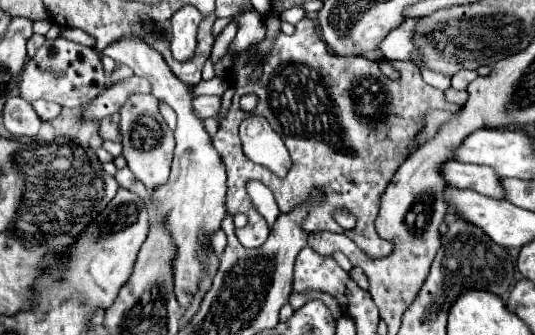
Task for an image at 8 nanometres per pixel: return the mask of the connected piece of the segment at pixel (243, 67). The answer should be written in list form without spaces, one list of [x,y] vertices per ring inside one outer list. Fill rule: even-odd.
[[[310,17],[298,21],[292,35],[278,33],[266,57],[260,57],[258,49],[254,49],[254,53],[242,51],[232,59],[232,67],[226,75],[230,87],[234,87],[234,99],[226,121],[222,121],[212,143],[228,173],[226,211],[230,215],[244,213],[248,217],[248,225],[236,229],[236,237],[244,247],[260,247],[268,237],[266,219],[254,211],[244,189],[246,181],[256,179],[274,193],[276,203],[284,213],[302,203],[312,187],[326,191],[326,201],[322,205],[314,205],[304,221],[304,229],[308,233],[334,231],[346,235],[372,259],[386,257],[392,251],[392,243],[382,241],[374,229],[380,195],[400,163],[408,157],[410,141],[420,131],[426,111],[458,109],[458,105],[446,103],[442,91],[428,85],[418,67],[412,63],[400,61],[398,71],[400,79],[390,79],[380,71],[378,59],[368,59],[364,55],[338,59],[336,55],[330,55],[316,21]],[[256,67],[262,69],[262,77],[258,81],[250,81],[248,77]],[[244,93],[258,95],[256,115],[268,119],[290,151],[292,169],[284,179],[278,179],[264,167],[258,167],[242,153],[238,127],[248,115],[238,107],[238,99]],[[334,211],[354,215],[356,227],[352,231],[340,227],[334,219]]]

